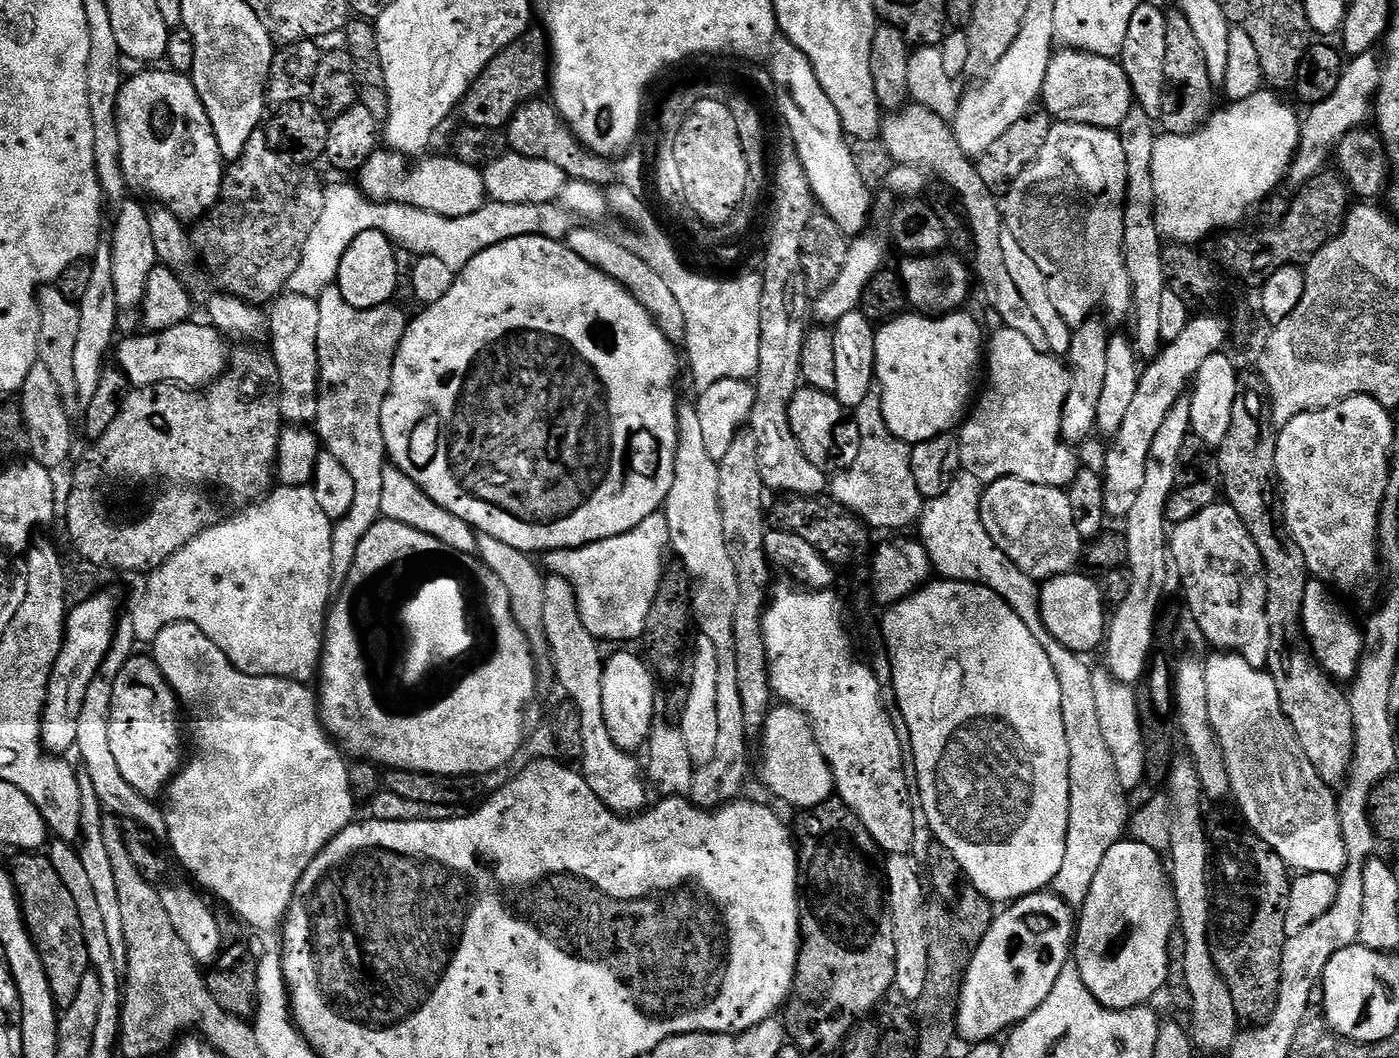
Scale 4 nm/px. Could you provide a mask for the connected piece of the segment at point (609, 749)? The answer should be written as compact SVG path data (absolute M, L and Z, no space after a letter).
M555 574L549 575L544 581L542 622L546 630L555 679L558 684L560 680L565 694L572 699L569 700L571 707L580 712L583 747L579 763L584 764L584 768L582 767L584 781L611 812L639 813L649 803L648 792L644 789L646 776L642 771L641 761L639 764L632 757L635 755L631 751L620 748L614 742L614 738L610 738L610 730L606 726L606 714L602 706L606 660L603 655L600 657L601 645L596 637L590 634L590 630L582 626L574 590L568 585L567 580Z

